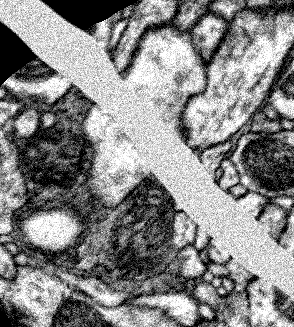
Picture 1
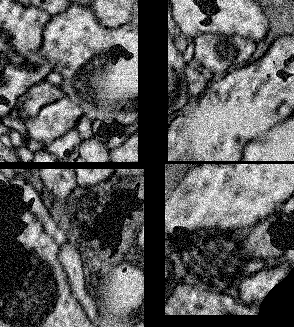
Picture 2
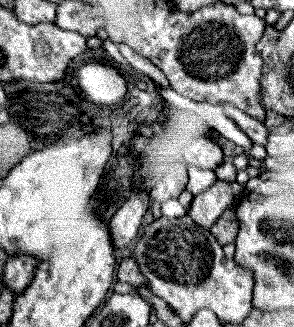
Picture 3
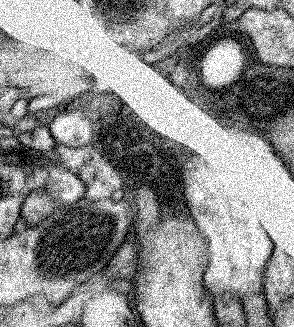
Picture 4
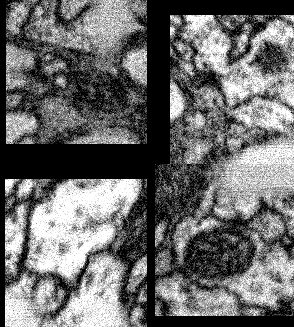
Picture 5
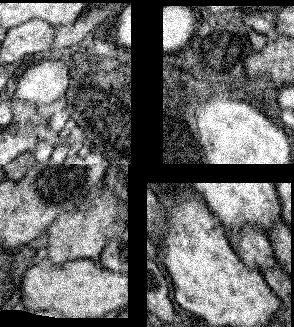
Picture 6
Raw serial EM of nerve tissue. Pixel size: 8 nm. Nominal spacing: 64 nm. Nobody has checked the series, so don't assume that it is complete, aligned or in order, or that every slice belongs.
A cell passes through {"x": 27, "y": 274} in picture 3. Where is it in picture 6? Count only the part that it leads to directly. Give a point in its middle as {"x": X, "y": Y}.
{"x": 252, "y": 247}

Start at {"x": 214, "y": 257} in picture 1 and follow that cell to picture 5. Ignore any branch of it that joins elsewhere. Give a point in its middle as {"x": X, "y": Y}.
{"x": 249, "y": 204}

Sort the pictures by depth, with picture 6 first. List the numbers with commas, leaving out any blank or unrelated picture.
6, 5, 4, 3, 2, 1

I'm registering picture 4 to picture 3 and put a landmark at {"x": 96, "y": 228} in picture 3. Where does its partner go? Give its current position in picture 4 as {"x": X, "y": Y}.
{"x": 169, "y": 211}

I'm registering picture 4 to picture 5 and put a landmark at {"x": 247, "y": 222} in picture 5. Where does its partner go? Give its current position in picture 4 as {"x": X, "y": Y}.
{"x": 65, "y": 206}

